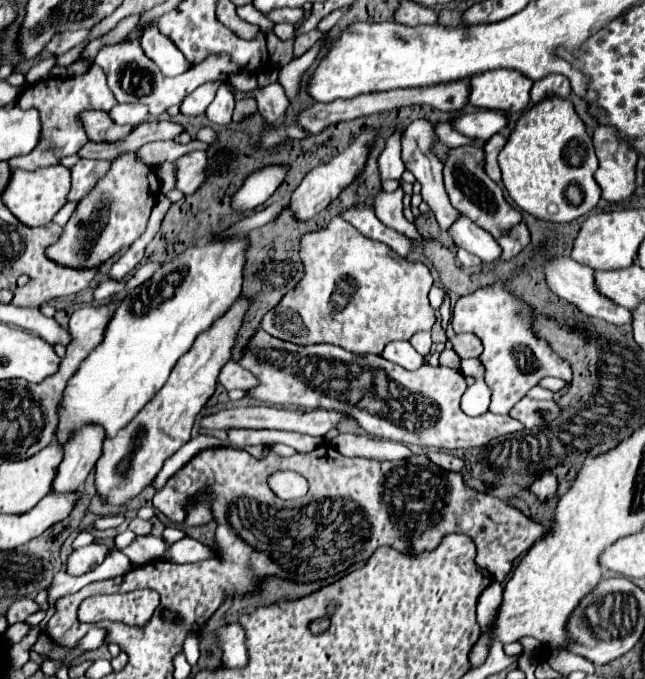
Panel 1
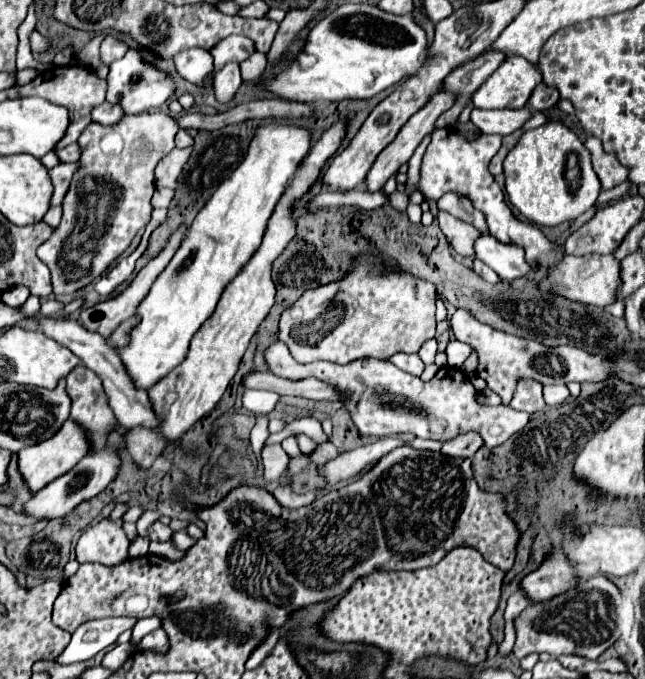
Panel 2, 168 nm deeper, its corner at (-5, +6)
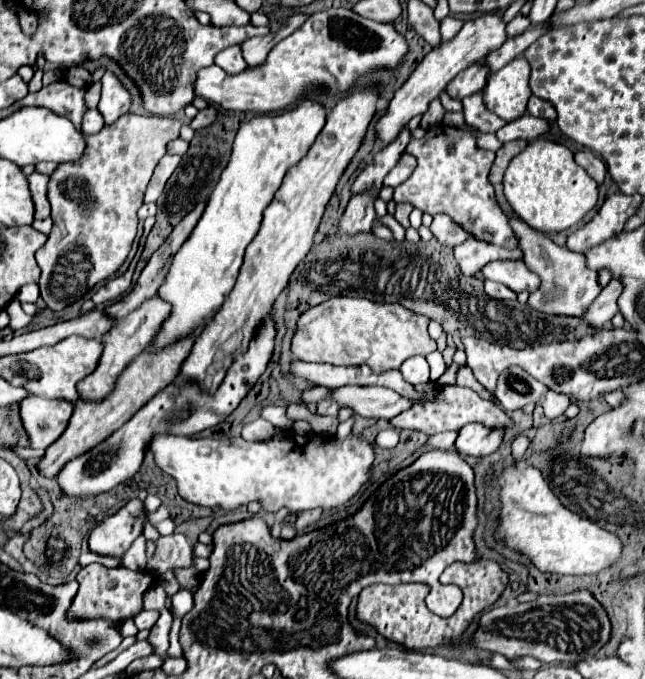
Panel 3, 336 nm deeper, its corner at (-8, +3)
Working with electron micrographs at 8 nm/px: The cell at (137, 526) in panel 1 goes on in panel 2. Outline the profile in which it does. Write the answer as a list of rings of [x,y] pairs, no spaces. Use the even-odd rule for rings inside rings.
[[[156,520],[156,522],[148,528],[148,538],[150,538],[150,540],[162,540],[162,542],[166,542],[166,540],[172,538],[172,530],[170,530],[168,526],[164,526],[160,520]]]

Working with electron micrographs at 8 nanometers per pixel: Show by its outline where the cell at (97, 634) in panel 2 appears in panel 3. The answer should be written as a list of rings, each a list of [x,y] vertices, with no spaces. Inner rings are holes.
[[[141,611],[135,615],[135,625],[137,629],[151,629],[159,619],[159,611]]]

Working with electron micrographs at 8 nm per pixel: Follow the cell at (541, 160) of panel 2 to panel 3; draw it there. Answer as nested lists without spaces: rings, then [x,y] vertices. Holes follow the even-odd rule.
[[[531,141],[507,167],[503,177],[505,197],[511,209],[531,229],[541,233],[559,233],[579,223],[597,203],[597,183],[573,161],[573,153],[559,143]]]

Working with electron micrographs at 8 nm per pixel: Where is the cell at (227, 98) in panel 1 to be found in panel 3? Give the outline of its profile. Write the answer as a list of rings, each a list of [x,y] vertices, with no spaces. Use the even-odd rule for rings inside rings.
[[[231,45],[231,47],[223,49],[223,51],[219,51],[215,55],[215,65],[219,65],[221,69],[225,69],[225,73],[229,73],[229,75],[241,73],[247,67],[239,45]]]

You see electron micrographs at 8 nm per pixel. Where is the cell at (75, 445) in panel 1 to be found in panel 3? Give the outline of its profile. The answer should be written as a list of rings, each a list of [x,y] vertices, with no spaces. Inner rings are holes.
[[[153,295],[151,299],[143,301],[133,313],[129,313],[125,319],[121,319],[105,337],[103,337],[103,355],[99,359],[97,369],[79,383],[79,393],[81,399],[89,399],[89,401],[99,401],[103,397],[107,397],[111,393],[111,387],[115,385],[117,375],[153,341],[155,333],[159,333],[163,321],[171,315],[171,305],[167,301],[163,301],[159,295]]]

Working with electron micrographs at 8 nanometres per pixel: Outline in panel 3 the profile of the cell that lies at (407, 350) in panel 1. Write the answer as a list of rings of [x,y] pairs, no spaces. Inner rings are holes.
[[[411,357],[401,365],[401,373],[405,377],[407,383],[411,385],[419,385],[419,383],[427,383],[429,381],[429,365],[425,361],[425,357]]]

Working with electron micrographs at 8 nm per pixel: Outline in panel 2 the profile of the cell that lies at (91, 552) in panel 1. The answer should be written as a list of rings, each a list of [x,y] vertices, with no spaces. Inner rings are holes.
[[[102,520],[80,536],[76,544],[76,560],[80,564],[98,562],[104,566],[114,566],[128,560],[128,544],[130,540],[122,530],[120,520]]]

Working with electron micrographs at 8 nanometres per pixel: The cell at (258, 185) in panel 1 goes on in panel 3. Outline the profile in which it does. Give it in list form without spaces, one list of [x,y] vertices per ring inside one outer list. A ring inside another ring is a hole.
[[[305,97],[291,111],[257,115],[239,127],[229,163],[209,197],[205,213],[183,247],[175,253],[165,285],[159,289],[159,295],[173,305],[173,311],[153,339],[153,345],[169,345],[187,333],[201,331],[207,319],[223,305],[239,275],[245,249],[261,227],[265,207],[281,187],[287,169],[301,161],[323,129],[325,115],[327,109],[321,103]]]

